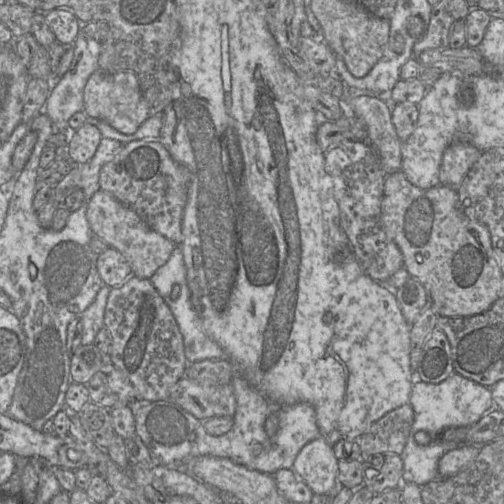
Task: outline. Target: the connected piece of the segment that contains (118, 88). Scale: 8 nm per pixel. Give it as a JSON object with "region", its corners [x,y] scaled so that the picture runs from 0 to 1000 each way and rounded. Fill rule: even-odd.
{"region":[[[188,141],[167,175],[167,222],[171,230],[196,236],[244,266],[268,264],[296,234],[294,208],[282,185],[274,151],[264,141],[230,145]]]}

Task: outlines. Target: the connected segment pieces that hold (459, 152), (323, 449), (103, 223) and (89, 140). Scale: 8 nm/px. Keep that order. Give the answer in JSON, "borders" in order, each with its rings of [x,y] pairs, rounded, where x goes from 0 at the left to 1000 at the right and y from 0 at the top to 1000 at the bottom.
{"borders":[[[[899,280],[881,300],[873,329],[873,365],[909,377],[919,353],[956,302],[927,280]]],[[[633,865],[591,899],[581,931],[623,980],[663,982],[671,970],[671,911],[659,887]]],[[[200,375],[177,397],[171,431],[185,464],[232,494],[258,524],[264,546],[276,552],[298,554],[333,518],[349,488],[298,452],[266,417]]],[[[173,242],[153,256],[135,286],[135,313],[149,325],[169,325],[188,308],[204,270],[198,258]]]]}

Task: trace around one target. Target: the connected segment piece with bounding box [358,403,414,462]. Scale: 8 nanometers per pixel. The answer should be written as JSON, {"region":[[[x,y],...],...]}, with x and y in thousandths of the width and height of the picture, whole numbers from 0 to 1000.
{"region":[[[806,800],[764,821],[710,871],[718,917],[754,899],[796,903],[821,835],[821,813]]]}

